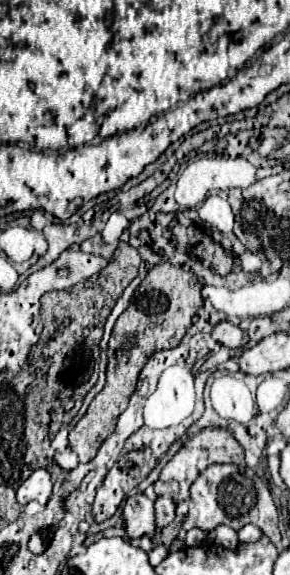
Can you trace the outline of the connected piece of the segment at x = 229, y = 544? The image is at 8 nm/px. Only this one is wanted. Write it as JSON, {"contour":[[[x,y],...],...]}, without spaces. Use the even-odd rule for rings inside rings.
{"contour":[[[219,525],[217,529],[213,529],[213,533],[209,533],[209,539],[215,543],[215,545],[221,545],[225,549],[237,549],[239,547],[239,537],[237,537],[237,531],[225,527],[225,525]]]}

